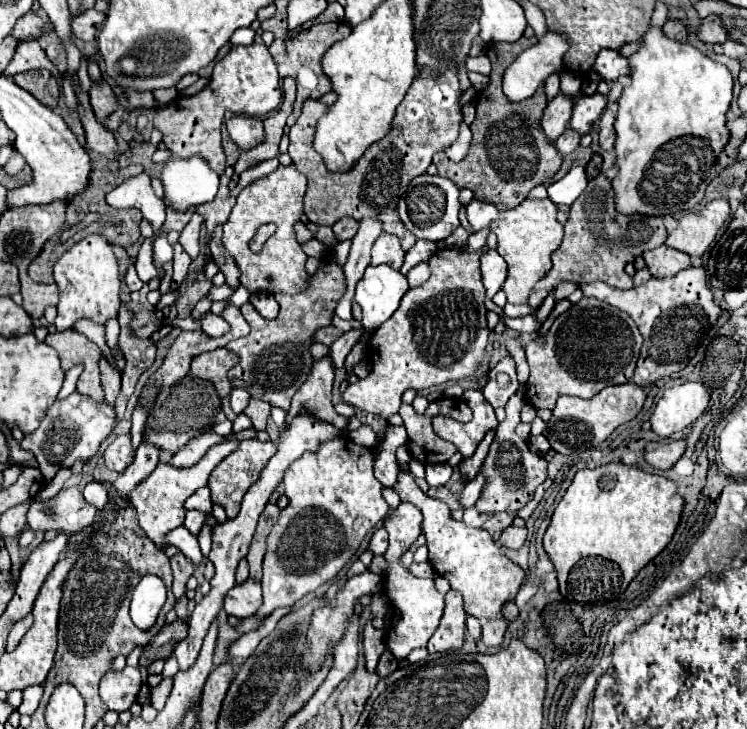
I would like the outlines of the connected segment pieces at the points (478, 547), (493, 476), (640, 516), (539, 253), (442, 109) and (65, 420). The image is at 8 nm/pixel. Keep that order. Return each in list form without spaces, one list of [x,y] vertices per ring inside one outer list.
[[[399,472],[393,490],[399,494],[401,502],[411,502],[423,512],[423,532],[429,548],[429,562],[433,564],[437,574],[449,580],[453,590],[461,592],[465,612],[479,620],[499,618],[497,614],[501,612],[501,608],[507,602],[515,600],[525,572],[499,550],[487,530],[471,528],[465,522],[453,520],[447,504],[433,500],[425,492],[421,492],[409,472]]]
[[[513,394],[509,402],[505,404],[507,418],[497,426],[495,440],[481,466],[481,472],[485,476],[485,486],[481,490],[479,500],[475,502],[475,510],[479,514],[493,514],[493,512],[515,514],[519,508],[523,508],[533,498],[535,488],[547,478],[547,460],[543,456],[531,454],[527,442],[515,434],[515,426],[521,422],[519,412],[523,404],[525,404],[525,398],[519,394]]]
[[[621,462],[579,470],[557,504],[551,524],[543,536],[543,548],[557,570],[559,592],[565,600],[577,604],[603,604],[625,592],[629,582],[645,568],[673,538],[681,518],[683,498],[677,494],[673,480],[625,466]]]
[[[527,198],[519,206],[505,210],[503,218],[491,224],[491,230],[497,234],[497,252],[507,262],[507,278],[501,290],[507,294],[507,302],[525,304],[533,286],[551,270],[551,254],[563,238],[563,226],[557,222],[557,206],[549,198]]]
[[[421,70],[419,78],[413,80],[403,102],[397,108],[393,128],[387,138],[371,144],[361,156],[355,168],[343,174],[333,174],[325,168],[325,162],[313,148],[313,134],[317,120],[329,110],[319,100],[307,100],[299,120],[289,130],[289,156],[297,170],[307,176],[307,194],[303,198],[303,212],[309,222],[319,226],[333,226],[343,216],[361,220],[365,216],[377,216],[397,208],[399,198],[407,190],[411,178],[425,174],[435,152],[445,150],[457,140],[459,124],[463,116],[457,110],[459,104],[459,80],[455,72],[443,72],[433,76]]]
[[[73,392],[69,398],[53,404],[51,412],[43,418],[41,426],[27,434],[20,442],[23,450],[31,452],[39,462],[45,480],[53,480],[53,476],[61,468],[71,468],[75,462],[89,462],[97,452],[101,442],[115,428],[115,408],[107,402],[91,402],[91,398],[83,398],[83,394]]]

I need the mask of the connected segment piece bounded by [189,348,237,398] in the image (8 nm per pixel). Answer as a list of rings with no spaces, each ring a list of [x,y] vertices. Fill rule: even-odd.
[[[225,348],[203,352],[193,358],[189,374],[199,376],[201,380],[209,380],[215,386],[215,390],[219,390],[219,396],[223,398],[223,396],[229,396],[229,392],[231,392],[227,372],[235,362],[237,362],[235,354],[231,354]]]

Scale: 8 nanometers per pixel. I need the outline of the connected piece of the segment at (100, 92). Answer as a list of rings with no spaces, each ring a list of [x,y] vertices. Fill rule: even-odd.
[[[103,78],[93,82],[89,96],[91,96],[91,106],[95,112],[95,118],[99,122],[105,122],[105,118],[111,116],[119,108],[119,100],[117,100],[113,88]]]

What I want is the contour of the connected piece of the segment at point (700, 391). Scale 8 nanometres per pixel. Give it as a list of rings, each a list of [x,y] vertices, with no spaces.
[[[685,382],[663,392],[651,416],[651,430],[669,438],[671,434],[691,426],[707,408],[709,390],[701,382]]]

